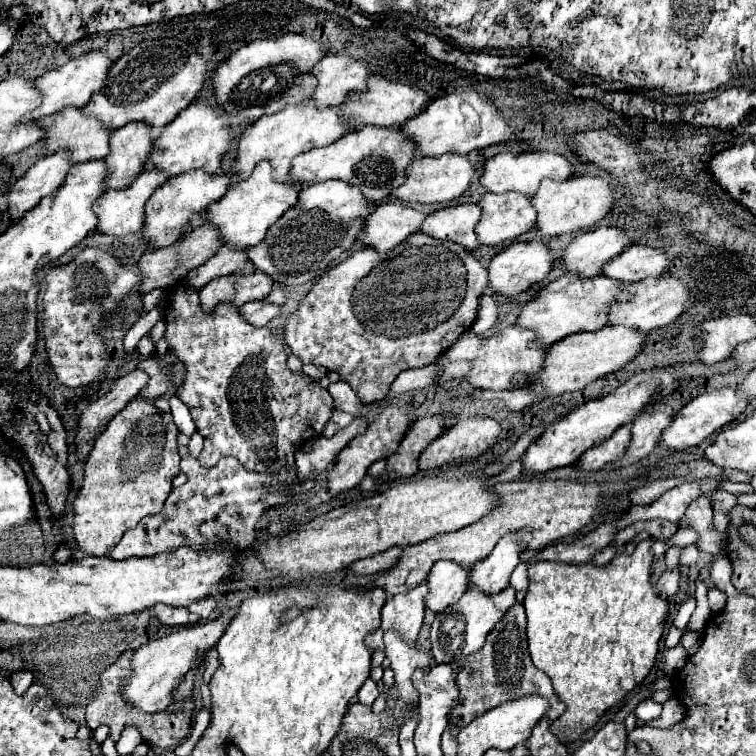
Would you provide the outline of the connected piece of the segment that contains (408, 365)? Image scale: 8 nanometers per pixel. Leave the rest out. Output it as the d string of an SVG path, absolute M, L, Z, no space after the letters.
M414 233L390 253L360 249L322 275L302 299L296 317L292 313L286 319L284 341L302 363L336 371L364 403L374 403L386 397L398 373L432 365L462 333L472 327L486 285L486 269L462 245Z

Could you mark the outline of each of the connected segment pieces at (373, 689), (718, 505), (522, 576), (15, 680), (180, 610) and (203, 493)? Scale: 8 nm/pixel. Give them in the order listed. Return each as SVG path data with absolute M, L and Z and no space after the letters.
M370 677L364 681L364 685L360 687L360 691L358 691L358 701L360 703L366 703L366 705L372 705L374 701L376 701L376 697L379 696L378 683L376 681L372 681Z
M720 489L720 491L714 493L712 501L714 501L714 511L728 511L730 507L736 505L736 495Z
M520 563L520 565L514 569L512 579L510 579L510 585L512 585L516 591L528 589L528 565L526 565L526 563Z
M14 671L14 673L10 675L10 683L12 683L14 691L16 691L18 695L22 695L22 693L28 689L28 685L32 683L32 673L30 673L30 671Z
M156 605L154 613L162 625L168 627L188 627L198 621L198 615L190 613L186 607L168 607L168 605Z
M182 457L182 473L188 475L188 481L172 489L162 511L150 517L144 517L140 525L126 531L122 541L112 549L110 557L116 561L130 557L146 557L162 551L178 549L184 545L208 547L216 539L230 539L236 549L250 547L256 539L256 521L266 511L266 505L260 501L260 495L268 493L270 477L260 477L260 473L246 471L234 457L224 457L214 469L198 465L196 457Z

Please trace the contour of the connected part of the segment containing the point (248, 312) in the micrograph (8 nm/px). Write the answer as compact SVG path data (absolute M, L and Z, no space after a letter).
M250 301L238 307L240 315L246 319L246 323L254 325L254 327L264 327L272 317L276 317L280 313L280 305L272 305L272 303L264 303L264 301Z

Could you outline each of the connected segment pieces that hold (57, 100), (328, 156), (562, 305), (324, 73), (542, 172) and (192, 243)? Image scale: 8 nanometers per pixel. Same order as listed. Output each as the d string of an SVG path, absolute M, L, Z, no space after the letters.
M88 53L88 55L82 55L80 59L68 61L60 69L44 73L42 77L38 77L34 81L34 87L42 95L42 103L32 113L26 113L20 121L22 123L30 123L30 121L36 121L36 119L48 117L52 113L58 113L58 111L62 111L66 107L84 107L90 101L92 93L96 93L98 89L102 89L110 65L112 65L112 61L108 59L106 53Z
M362 127L342 135L328 147L310 149L300 153L290 167L290 183L294 185L314 185L328 179L340 179L350 185L358 185L362 195L378 203L386 199L398 185L402 185L406 167L414 161L416 145L402 135L400 129L382 129L382 127Z
M566 273L560 279L548 283L536 299L528 301L524 309L520 311L516 325L522 329L530 329L536 333L534 347L536 349L546 349L554 345L556 341L580 333L580 331L598 331L606 325L606 309L612 299L630 299L632 295L624 289L622 283L608 279L608 277L590 277L582 279L578 275Z
M330 53L312 67L312 73L318 85L310 99L318 109L340 105L350 91L364 91L366 77L370 77L370 69L364 61Z
M500 153L494 155L486 161L484 165L484 173L480 177L480 183L486 187L486 191L490 193L508 193L508 191L516 191L522 193L526 197L532 197L540 185L542 179L554 179L554 181L566 181L572 177L572 165L568 163L568 159L564 155L558 153L520 153L520 155L510 155L510 153Z
M204 225L196 231L192 231L190 235L186 235L182 241L164 247L164 249L156 249L156 251L146 251L140 261L136 263L142 281L140 281L140 293L150 293L152 289L164 289L164 287L172 287L176 281L184 279L186 273L198 265L202 265L204 261L208 261L218 249L222 247L222 239L218 235L218 231L212 225Z

